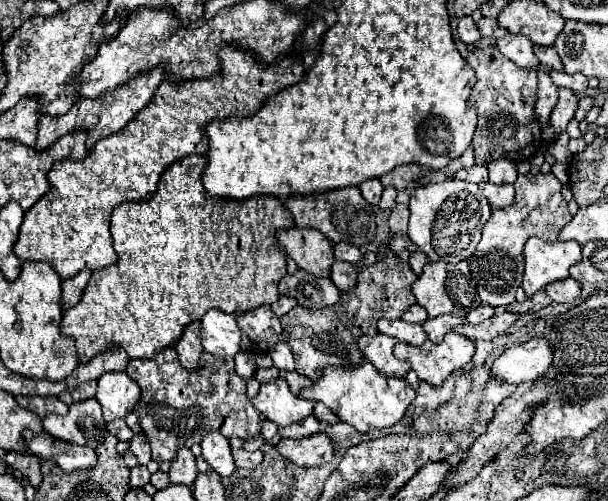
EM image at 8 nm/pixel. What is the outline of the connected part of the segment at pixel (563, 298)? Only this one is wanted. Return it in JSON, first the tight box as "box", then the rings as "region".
{"box":[546,277,580,303],"region":[[[572,277],[546,285],[546,293],[556,303],[572,303],[580,295],[580,283]]]}

